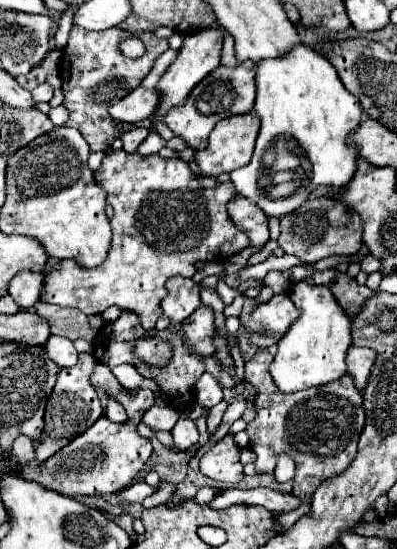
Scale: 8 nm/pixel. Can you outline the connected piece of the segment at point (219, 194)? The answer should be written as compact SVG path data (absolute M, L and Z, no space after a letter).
M113 150L103 158L101 168L95 172L97 184L107 192L107 202L113 206L115 214L111 218L113 244L107 260L97 268L81 268L73 260L61 260L45 276L45 286L41 290L41 300L57 306L71 306L83 314L101 314L109 306L135 312L141 318L145 330L155 328L161 312L161 300L167 296L165 282L171 276L191 278L195 274L195 264L201 262L225 262L233 254L249 246L245 232L237 230L227 214L227 202L235 196L231 181L217 184L215 188L203 188L193 174L191 166L181 158L161 158L159 154L127 154L125 150Z

